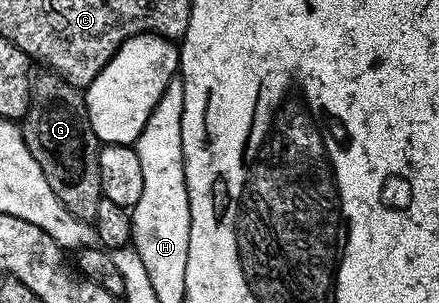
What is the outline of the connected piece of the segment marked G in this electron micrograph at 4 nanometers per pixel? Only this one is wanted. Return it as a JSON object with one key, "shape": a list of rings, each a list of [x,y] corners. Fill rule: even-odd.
{"shape":[[[42,72],[33,79],[30,87],[30,107],[26,115],[20,119],[20,129],[24,136],[24,144],[28,144],[28,152],[36,156],[36,164],[40,164],[40,172],[44,172],[44,180],[48,180],[52,192],[81,222],[93,223],[96,207],[102,199],[102,185],[100,184],[100,143],[96,132],[92,132],[92,124],[88,120],[86,100],[83,91],[77,86],[68,84],[60,75],[53,72]]]}

